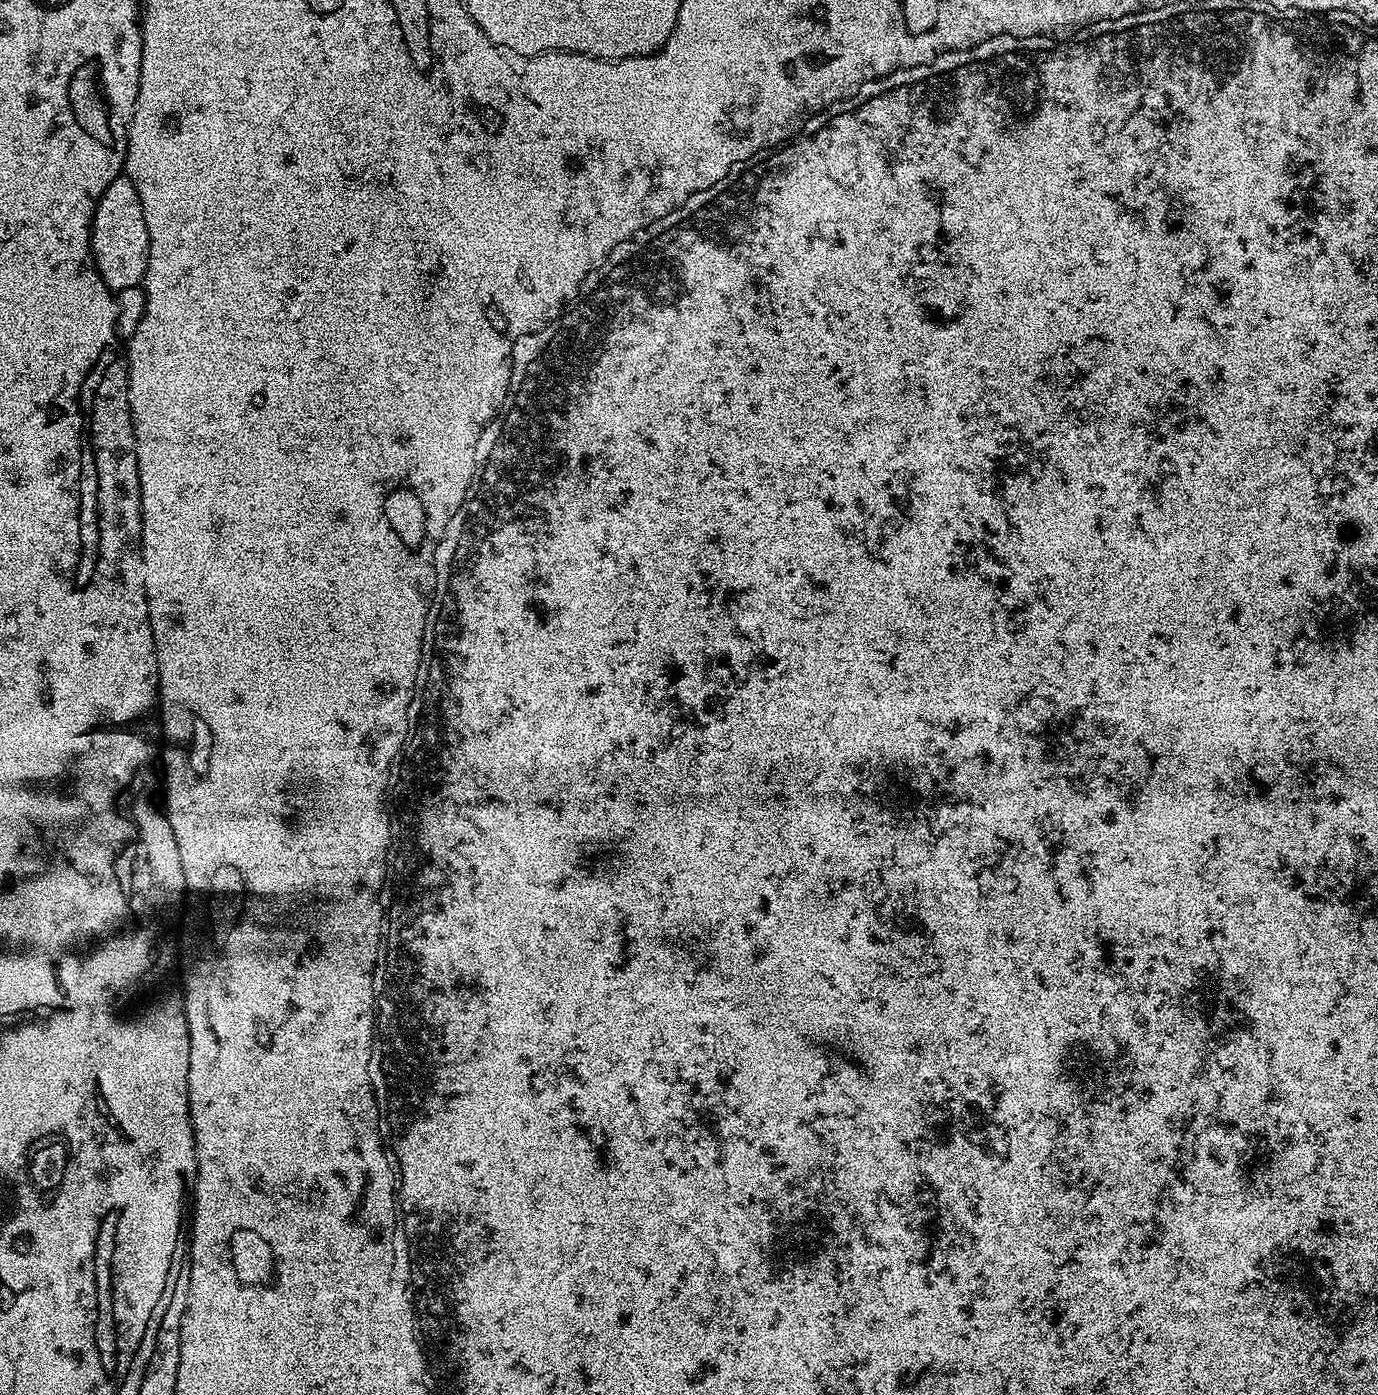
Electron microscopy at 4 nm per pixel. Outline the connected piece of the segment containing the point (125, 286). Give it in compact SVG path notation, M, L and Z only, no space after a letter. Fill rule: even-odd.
M121 174L103 192L92 219L91 246L100 277L113 292L136 289L143 283L149 262L149 231L146 230L141 200L131 179Z

